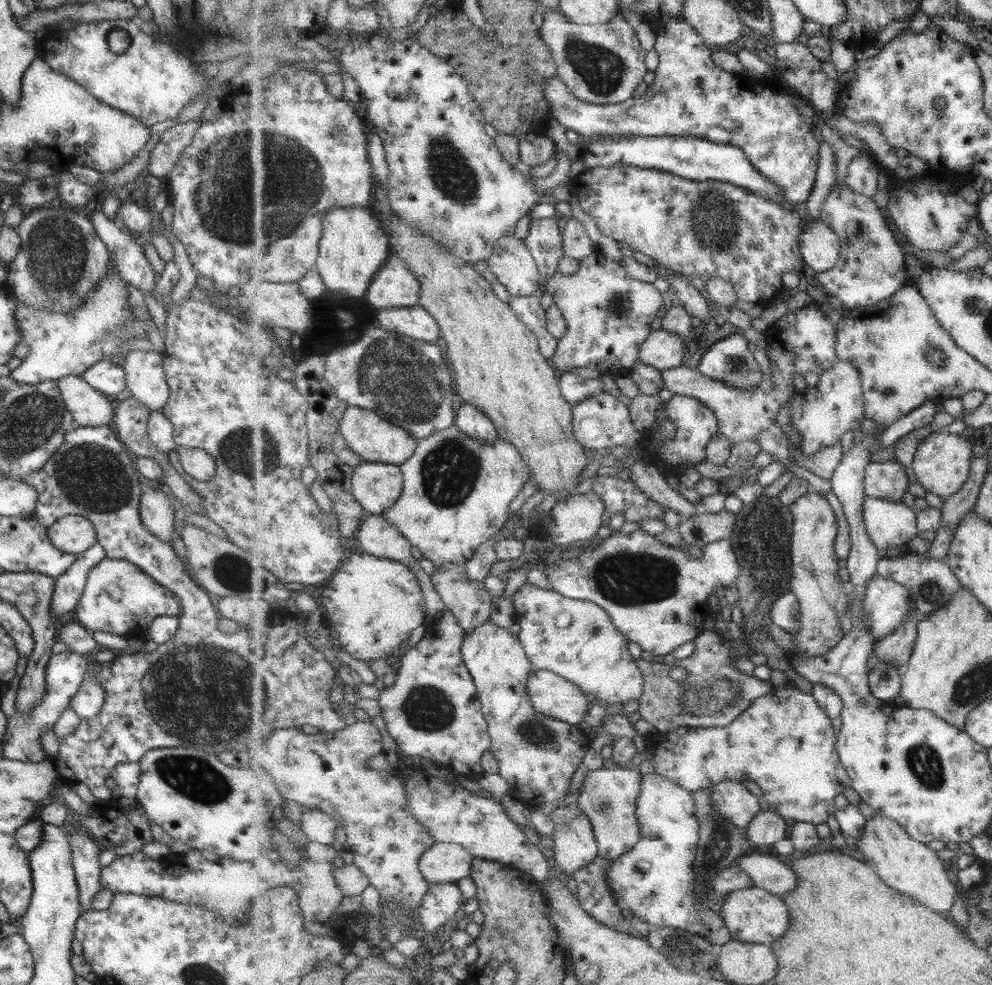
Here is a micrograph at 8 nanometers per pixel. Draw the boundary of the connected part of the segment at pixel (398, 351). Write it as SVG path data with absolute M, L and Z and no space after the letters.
M371 326L363 334L357 334L359 338L345 348L331 352L326 359L326 380L334 388L335 395L348 405L360 406L374 410L392 423L408 430L417 440L429 438L438 430L445 430L455 425L456 410L453 410L453 372L449 364L443 358L443 350L435 343L419 341L415 338L395 333L394 331Z

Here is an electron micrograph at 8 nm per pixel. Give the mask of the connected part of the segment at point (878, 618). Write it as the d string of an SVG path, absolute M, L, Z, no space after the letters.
M877 573L867 583L864 618L877 641L898 630L910 614L910 590Z

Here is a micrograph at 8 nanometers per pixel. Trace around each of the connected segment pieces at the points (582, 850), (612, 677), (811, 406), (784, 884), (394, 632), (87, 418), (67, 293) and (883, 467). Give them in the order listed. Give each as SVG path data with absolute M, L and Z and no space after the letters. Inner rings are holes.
M577 803L560 806L549 816L555 822L555 843L550 854L567 877L598 858L598 842L593 826Z
M529 582L521 586L511 598L516 606L517 622L520 625L518 638L525 647L533 667L563 675L580 686L588 697L606 706L638 700L644 693L645 678L643 678L638 663L629 652L630 640L615 626L611 615L602 606L587 600L568 598L560 592L539 588L536 584ZM565 612L572 619L569 625L563 628L563 626L559 626L559 618L563 618Z
M839 360L835 367L821 374L817 388L805 387L797 392L791 412L792 427L800 432L800 448L805 455L815 455L823 448L831 448L850 430L861 428L866 418L861 371L853 363Z
M754 852L752 855L745 854L736 864L751 877L755 887L771 891L780 897L797 888L798 875L789 865L779 862L774 856Z
M358 548L335 572L321 593L327 622L338 633L338 641L351 658L385 660L394 656L415 628L428 616L426 598L418 576L405 563L379 558Z
M67 375L59 378L56 381L60 404L63 404L72 416L72 419L77 422L79 427L97 427L108 425L110 426L114 409L111 408L111 399L107 398L97 390L93 390L83 380L82 375Z
M55 203L36 208L21 219L17 226L17 234L20 238L19 252L8 262L7 276L4 281L11 286L11 292L16 300L29 308L33 304L39 304L50 312L69 315L78 304L82 304L87 293L96 287L108 269L109 251L96 235L91 221L67 206Z
M894 459L871 464L866 470L867 496L894 502L903 500L909 488L909 478L903 464Z

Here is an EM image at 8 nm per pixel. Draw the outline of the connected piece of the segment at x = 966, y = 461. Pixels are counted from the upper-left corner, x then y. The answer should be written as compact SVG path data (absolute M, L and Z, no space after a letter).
M944 429L931 432L918 445L914 456L912 467L916 480L924 487L925 491L932 492L943 499L958 493L970 477L971 458L973 458L971 446L964 434L951 434Z

